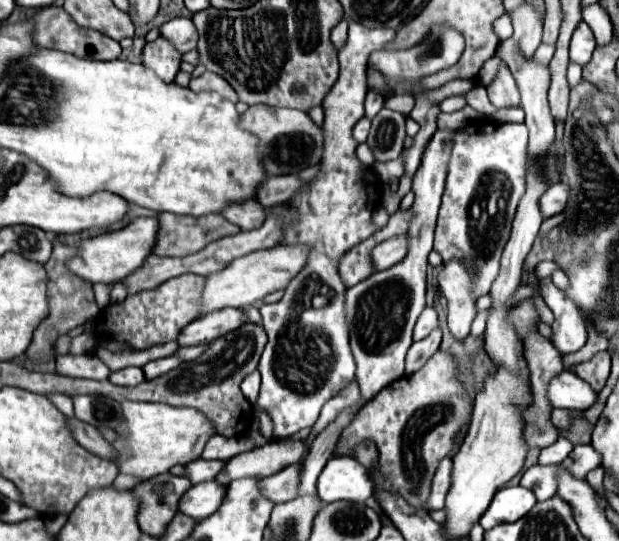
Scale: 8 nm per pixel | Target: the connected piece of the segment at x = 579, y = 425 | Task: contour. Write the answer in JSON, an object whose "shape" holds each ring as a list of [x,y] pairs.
{"shape":[[[577,419],[573,429],[571,431],[561,431],[561,435],[567,437],[569,441],[573,441],[573,445],[577,445],[577,443],[585,445],[585,443],[591,441],[591,427],[583,419]]]}

